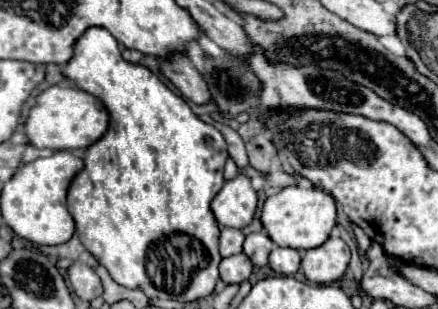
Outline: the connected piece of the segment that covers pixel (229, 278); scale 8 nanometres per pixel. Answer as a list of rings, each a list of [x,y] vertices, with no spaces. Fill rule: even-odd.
[[[246,254],[228,256],[220,262],[220,278],[226,284],[240,284],[240,282],[248,280],[252,270],[254,270],[254,266]]]

